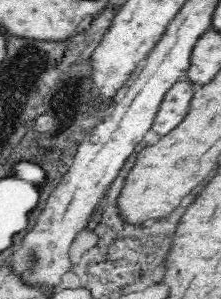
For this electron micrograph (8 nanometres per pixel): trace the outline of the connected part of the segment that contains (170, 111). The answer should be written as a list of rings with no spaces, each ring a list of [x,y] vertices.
[[[188,77],[175,82],[160,104],[152,129],[161,136],[166,136],[182,123],[188,114],[197,87],[198,85],[192,83]]]

